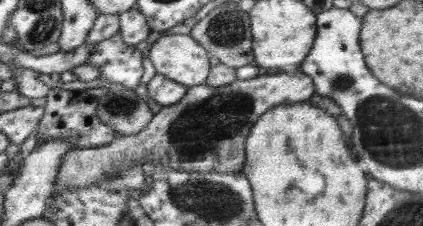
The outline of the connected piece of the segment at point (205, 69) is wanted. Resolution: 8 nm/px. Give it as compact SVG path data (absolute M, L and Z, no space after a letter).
M189 34L162 35L149 50L148 57L156 72L174 82L191 88L204 84L210 76L210 57Z

